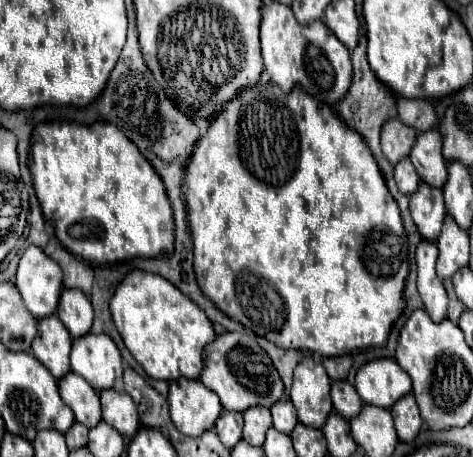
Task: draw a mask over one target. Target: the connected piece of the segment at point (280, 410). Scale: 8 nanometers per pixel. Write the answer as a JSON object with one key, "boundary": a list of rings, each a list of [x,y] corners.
{"boundary":[[[279,400],[279,402],[275,402],[271,406],[271,414],[273,414],[273,426],[279,432],[285,432],[285,434],[291,434],[291,430],[299,422],[297,414],[295,414],[295,406],[293,406],[291,400]]]}

